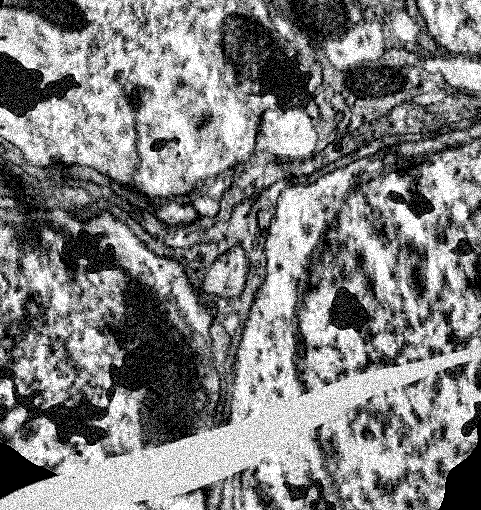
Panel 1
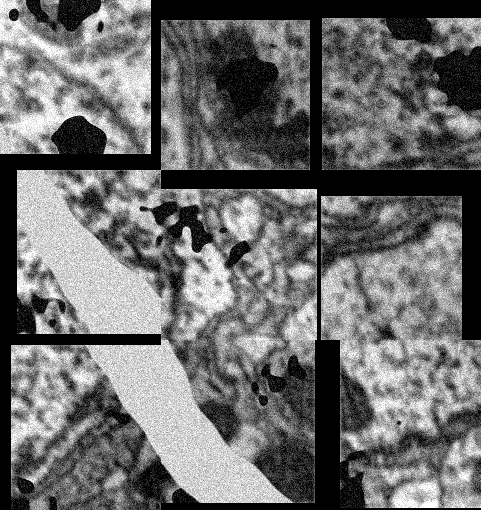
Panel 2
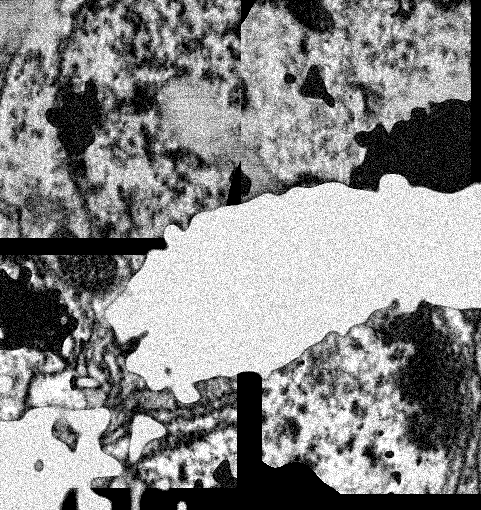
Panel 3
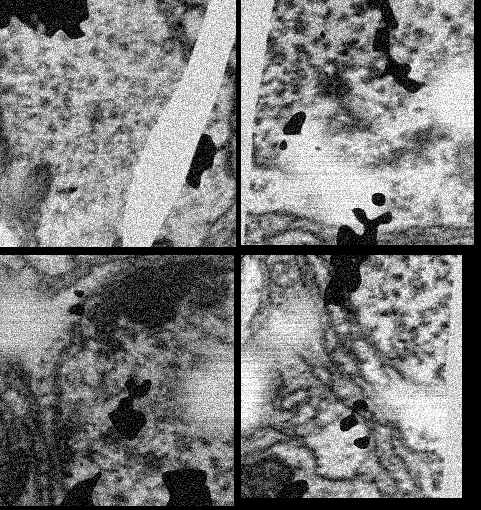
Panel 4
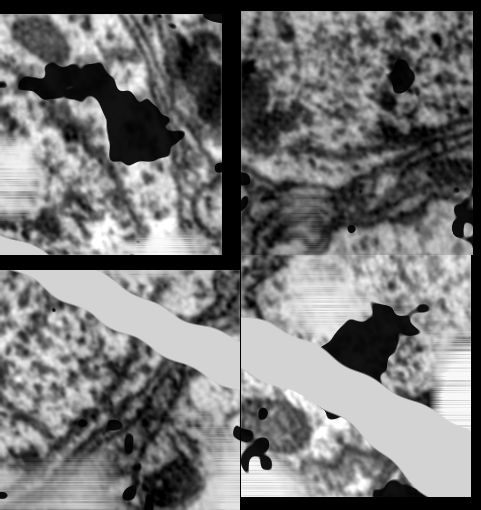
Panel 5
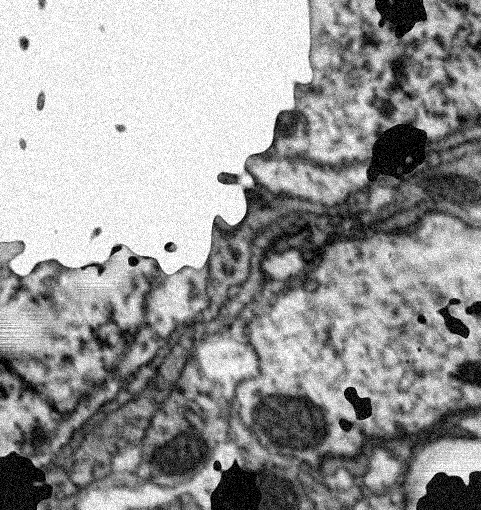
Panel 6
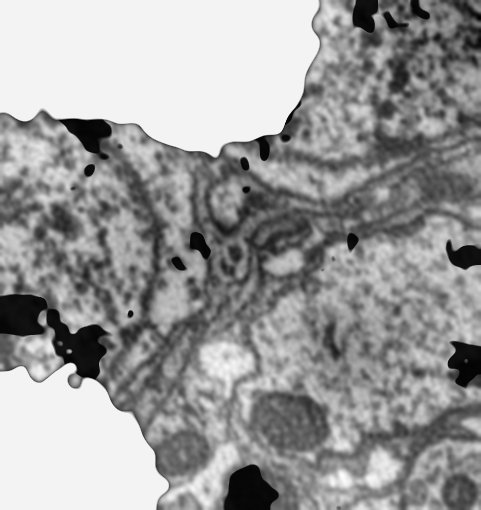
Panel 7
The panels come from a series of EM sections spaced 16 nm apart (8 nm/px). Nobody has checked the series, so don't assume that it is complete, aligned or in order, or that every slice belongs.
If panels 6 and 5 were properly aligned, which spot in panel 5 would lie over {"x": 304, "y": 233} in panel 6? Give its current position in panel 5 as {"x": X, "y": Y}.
{"x": 310, "y": 217}

